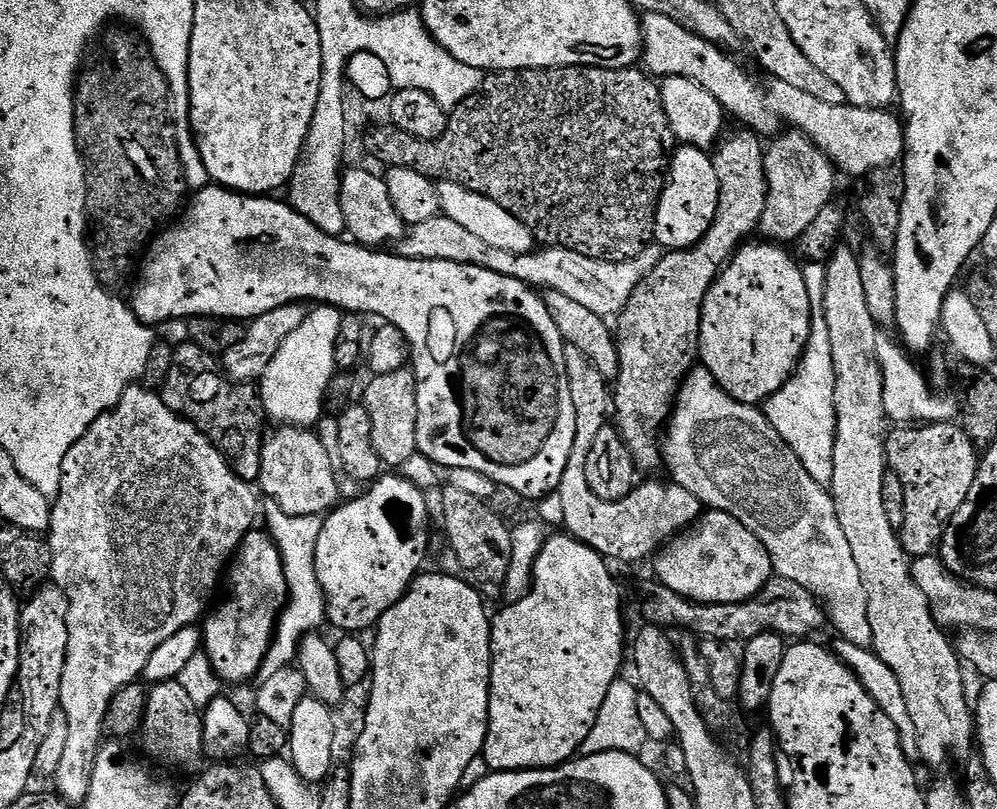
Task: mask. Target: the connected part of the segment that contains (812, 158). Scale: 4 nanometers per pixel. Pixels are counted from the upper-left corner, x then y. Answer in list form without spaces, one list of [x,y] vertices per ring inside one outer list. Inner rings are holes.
[[[785,131],[773,140],[776,141],[772,145],[769,143],[764,149],[764,169],[766,170],[768,193],[766,194],[766,208],[762,210],[759,231],[765,232],[768,235],[765,237],[772,242],[788,242],[784,240],[796,242],[799,241],[800,235],[812,225],[814,218],[818,218],[818,214],[822,214],[826,205],[833,203],[835,196],[832,195],[836,192],[838,169],[830,157],[811,138],[803,136],[798,131]]]

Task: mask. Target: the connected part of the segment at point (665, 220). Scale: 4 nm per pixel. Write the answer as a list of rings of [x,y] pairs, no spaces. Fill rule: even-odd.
[[[677,147],[666,176],[664,192],[656,208],[655,243],[664,250],[691,248],[710,230],[718,206],[718,178],[712,156],[703,148]]]

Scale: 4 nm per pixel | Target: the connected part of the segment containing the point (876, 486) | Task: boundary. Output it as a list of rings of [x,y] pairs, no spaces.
[[[841,246],[834,250],[834,254],[828,259],[828,263],[824,265],[825,268],[825,290],[823,292],[824,294],[824,313],[826,314],[826,326],[830,330],[830,354],[834,358],[834,378],[836,381],[834,382],[834,410],[836,411],[836,437],[834,438],[834,474],[832,475],[832,482],[830,485],[830,491],[832,494],[832,501],[834,502],[834,510],[838,514],[838,522],[842,526],[842,534],[846,534],[846,542],[850,542],[850,550],[854,554],[854,563],[858,565],[858,574],[862,574],[862,586],[866,586],[866,602],[868,603],[868,613],[870,614],[870,628],[872,630],[872,640],[873,640],[873,647],[876,653],[878,654],[878,658],[882,658],[882,662],[886,662],[886,666],[890,666],[890,670],[894,670],[895,676],[898,678],[898,682],[902,685],[902,694],[906,698],[906,706],[910,709],[910,718],[914,718],[914,730],[918,733],[918,750],[920,751],[920,760],[923,761],[923,763],[928,763],[930,767],[932,768],[940,768],[943,766],[944,763],[947,762],[947,760],[960,760],[963,758],[964,755],[967,754],[968,751],[973,751],[974,748],[974,741],[976,740],[976,718],[974,715],[974,708],[973,705],[970,703],[970,696],[968,700],[968,692],[966,689],[964,689],[964,672],[965,669],[962,667],[962,661],[954,647],[953,641],[950,639],[949,633],[945,631],[945,629],[941,628],[939,624],[936,623],[936,620],[932,616],[932,611],[930,610],[930,606],[928,605],[928,595],[924,593],[921,588],[919,588],[918,585],[916,585],[916,580],[914,577],[912,577],[912,566],[910,563],[910,557],[907,552],[905,552],[904,547],[900,545],[900,537],[898,535],[898,530],[896,527],[892,525],[890,522],[890,518],[886,518],[886,505],[882,502],[882,486],[884,485],[884,474],[886,469],[888,468],[888,457],[884,454],[884,445],[886,443],[886,437],[890,431],[890,421],[887,416],[887,412],[884,409],[883,406],[883,370],[882,366],[879,362],[879,338],[882,335],[881,329],[878,327],[876,323],[876,319],[874,318],[874,314],[870,314],[870,306],[866,306],[866,289],[862,286],[862,266],[860,265],[860,258],[857,252],[857,249],[847,248],[847,246]]]

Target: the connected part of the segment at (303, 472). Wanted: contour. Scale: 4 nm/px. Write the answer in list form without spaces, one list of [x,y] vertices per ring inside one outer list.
[[[280,426],[275,429],[277,432],[267,437],[264,442],[264,449],[262,450],[262,470],[260,471],[260,479],[258,481],[259,487],[262,489],[264,487],[264,492],[268,495],[267,499],[274,503],[283,510],[286,514],[294,514],[295,516],[318,516],[323,517],[325,513],[329,510],[337,507],[341,503],[342,497],[340,497],[340,484],[336,481],[336,472],[338,476],[338,468],[334,463],[333,453],[330,451],[329,445],[328,448],[319,440],[318,437],[312,433],[312,430],[309,430],[304,426]]]

